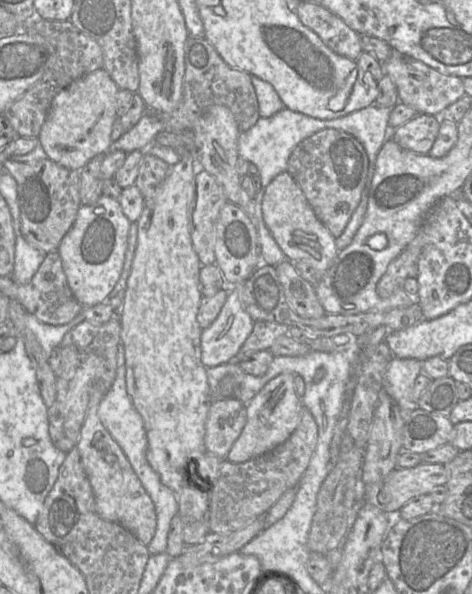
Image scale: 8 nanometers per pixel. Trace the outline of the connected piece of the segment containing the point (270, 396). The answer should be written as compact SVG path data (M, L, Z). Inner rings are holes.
M282 373L271 379L246 404L246 424L226 459L232 463L242 463L276 448L294 432L301 420L302 409L302 400L296 393L293 374Z

